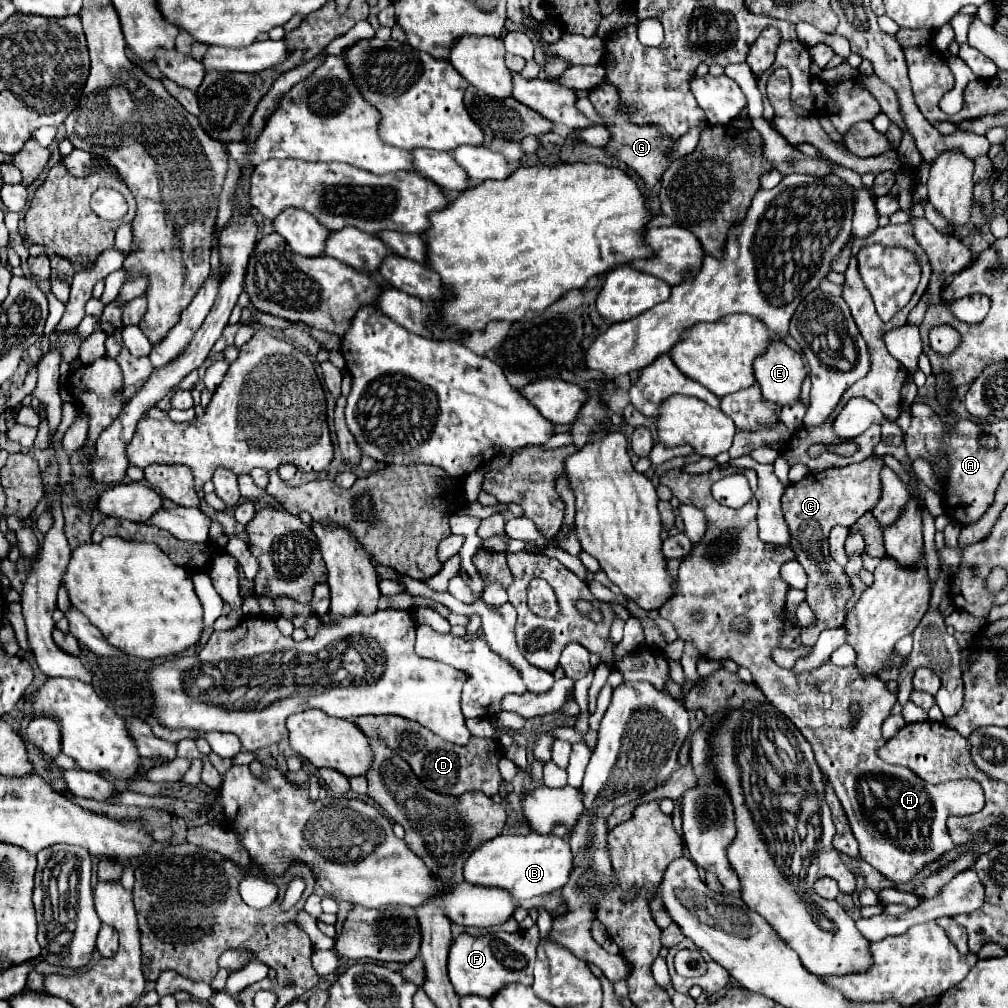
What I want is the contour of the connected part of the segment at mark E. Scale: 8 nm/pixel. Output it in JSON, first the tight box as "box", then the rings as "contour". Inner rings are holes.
{"box":[753,338,807,406],"contour":[[[773,338],[761,358],[753,362],[753,370],[763,398],[775,402],[777,406],[799,400],[801,384],[807,374],[805,362],[783,340]]]}

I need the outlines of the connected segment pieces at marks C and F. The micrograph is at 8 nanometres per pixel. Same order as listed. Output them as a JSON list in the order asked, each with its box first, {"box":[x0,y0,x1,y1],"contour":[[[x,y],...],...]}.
[{"box":[781,456,883,646],"contour":[[[873,456],[859,464],[845,466],[845,490],[841,488],[843,478],[835,470],[831,474],[827,474],[827,478],[825,478],[825,474],[821,474],[821,478],[811,474],[795,484],[789,484],[781,498],[783,514],[785,514],[785,520],[791,530],[791,548],[797,554],[797,560],[801,562],[801,566],[805,568],[805,572],[809,576],[809,582],[805,588],[807,604],[811,606],[811,610],[817,616],[817,624],[803,628],[803,632],[801,632],[803,644],[813,646],[817,642],[817,636],[821,634],[821,630],[837,628],[837,626],[843,626],[843,622],[845,622],[845,604],[851,596],[851,584],[849,584],[849,578],[845,576],[843,566],[837,566],[831,560],[827,536],[835,524],[853,526],[859,516],[863,516],[867,510],[875,508],[879,494],[881,494],[881,482],[879,482],[881,468],[883,468],[881,456]]]},{"box":[449,924,539,998],"contour":[[[533,924],[529,930],[517,932],[491,932],[485,936],[459,934],[449,948],[449,980],[459,996],[477,994],[491,998],[507,982],[519,982],[525,986],[533,984],[535,952],[539,944],[539,928]]]}]

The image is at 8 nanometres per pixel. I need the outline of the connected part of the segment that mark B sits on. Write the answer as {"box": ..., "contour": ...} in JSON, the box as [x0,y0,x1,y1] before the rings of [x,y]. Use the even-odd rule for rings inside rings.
{"box":[463,834,573,900],"contour":[[[501,834],[475,846],[475,850],[463,864],[463,876],[465,882],[469,884],[503,888],[511,894],[511,898],[527,900],[563,888],[571,868],[573,868],[573,854],[569,850],[569,844],[561,838],[543,834],[527,834],[527,836]]]}

